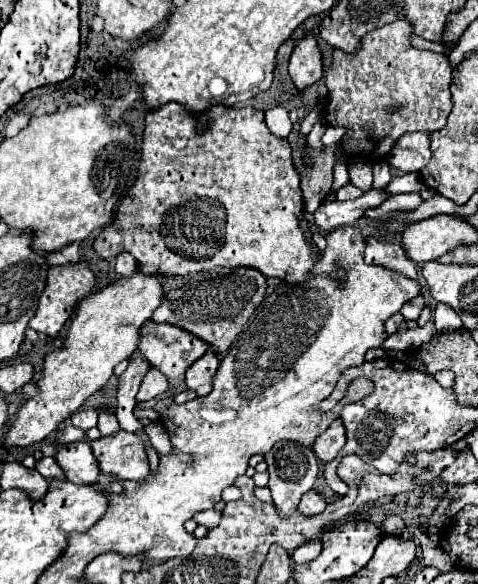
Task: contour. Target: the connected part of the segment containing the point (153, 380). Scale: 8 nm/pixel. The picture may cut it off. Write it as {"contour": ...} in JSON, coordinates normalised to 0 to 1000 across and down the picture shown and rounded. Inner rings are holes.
{"contour":[[[318,630],[301,644],[285,676],[285,687],[312,687],[333,680],[354,664],[349,647],[333,634]]]}

